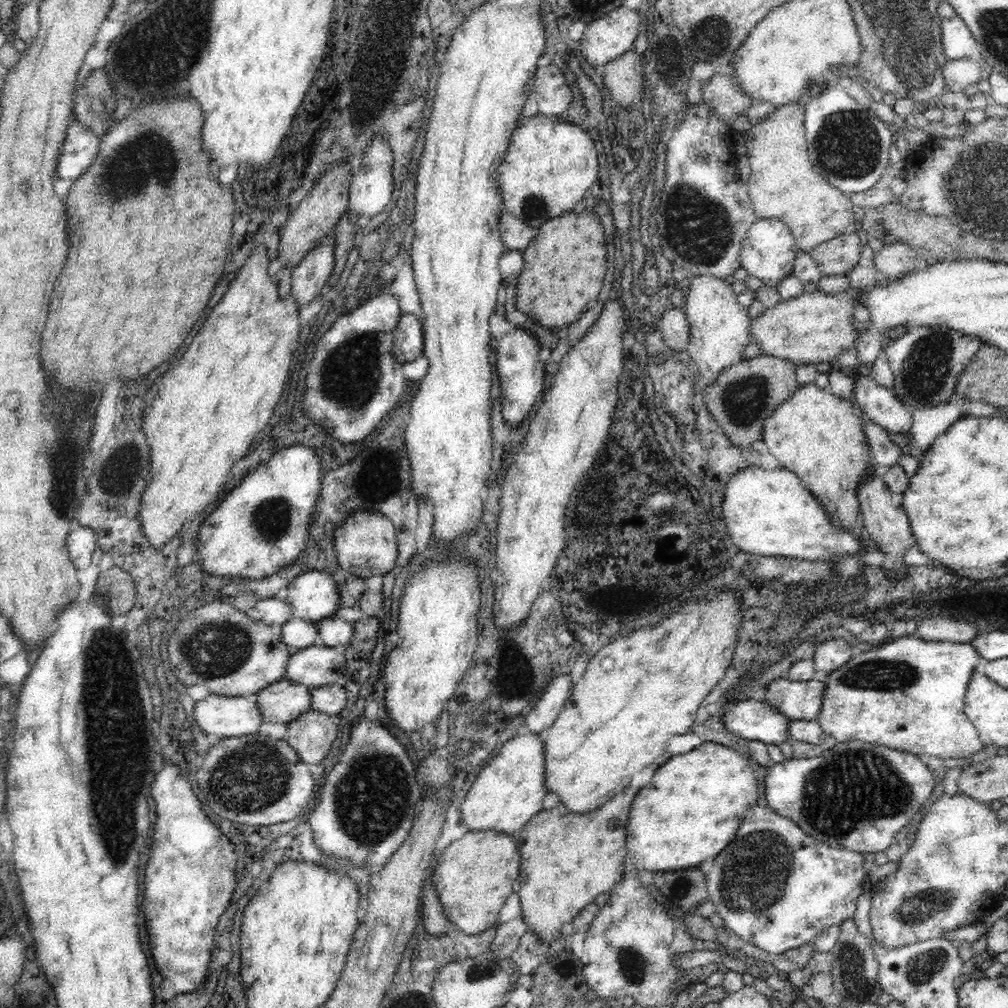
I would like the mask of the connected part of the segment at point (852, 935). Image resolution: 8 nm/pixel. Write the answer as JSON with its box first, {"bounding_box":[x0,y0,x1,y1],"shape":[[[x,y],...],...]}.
{"bounding_box":[830,917,884,1004],"shape":[[[852,917],[843,920],[839,927],[836,944],[830,950],[834,957],[834,966],[830,972],[833,978],[833,992],[849,1001],[877,1004],[878,996],[884,992],[877,983],[879,962],[874,956],[870,939],[860,932]]]}

